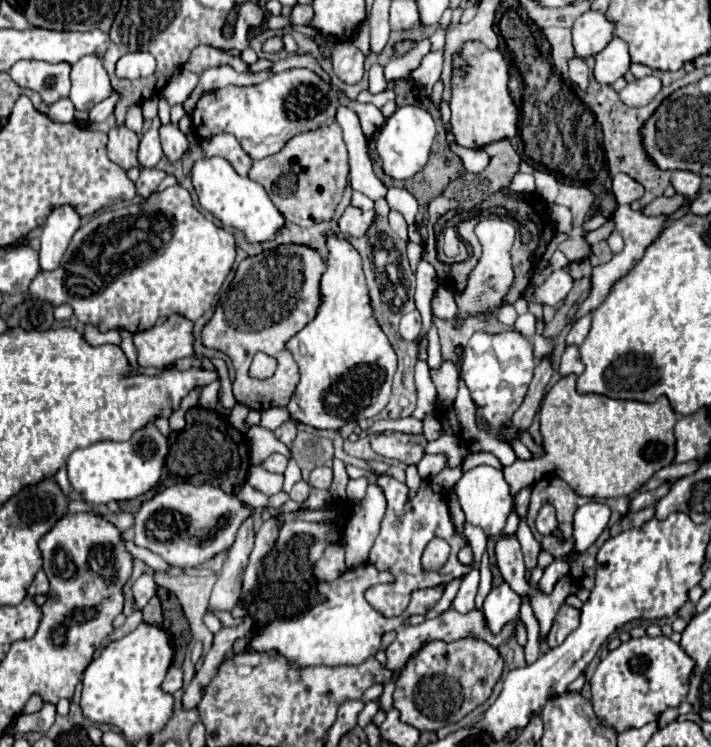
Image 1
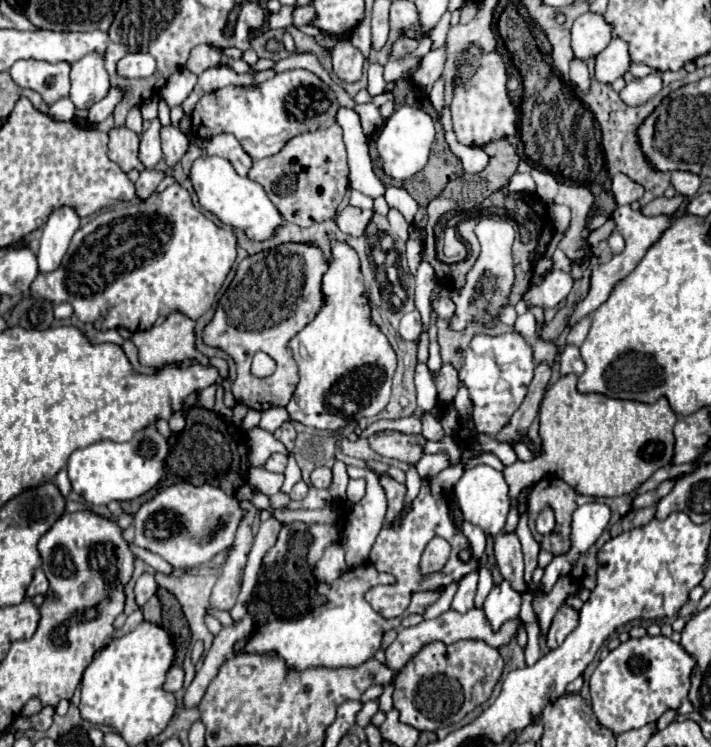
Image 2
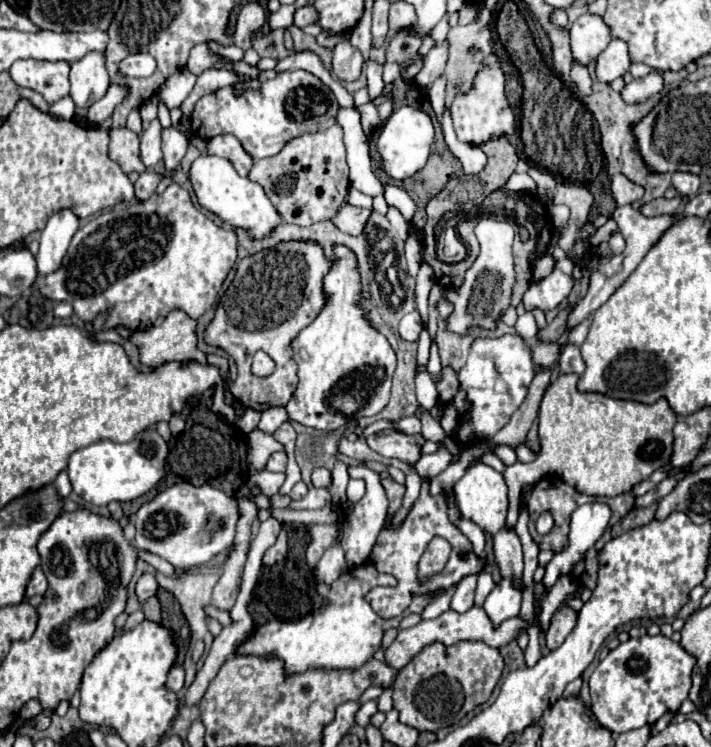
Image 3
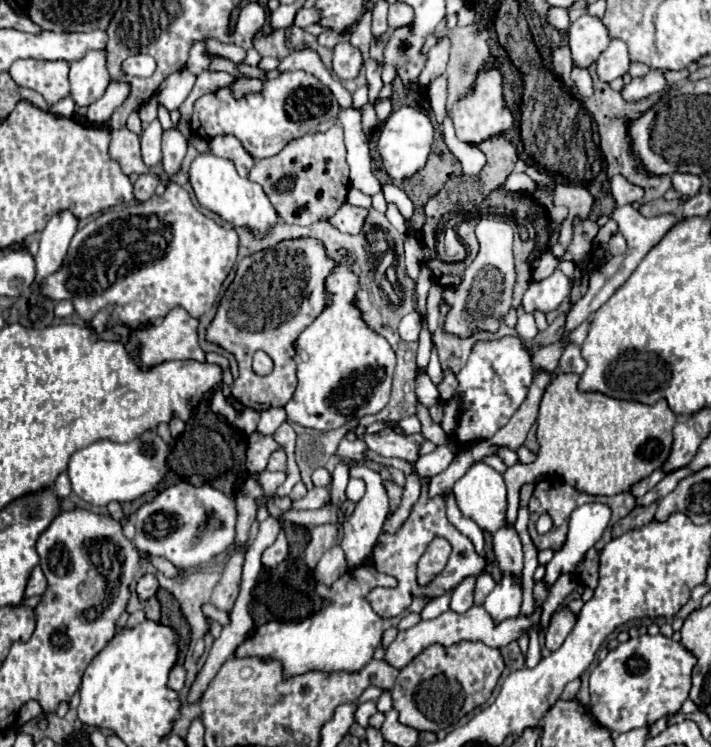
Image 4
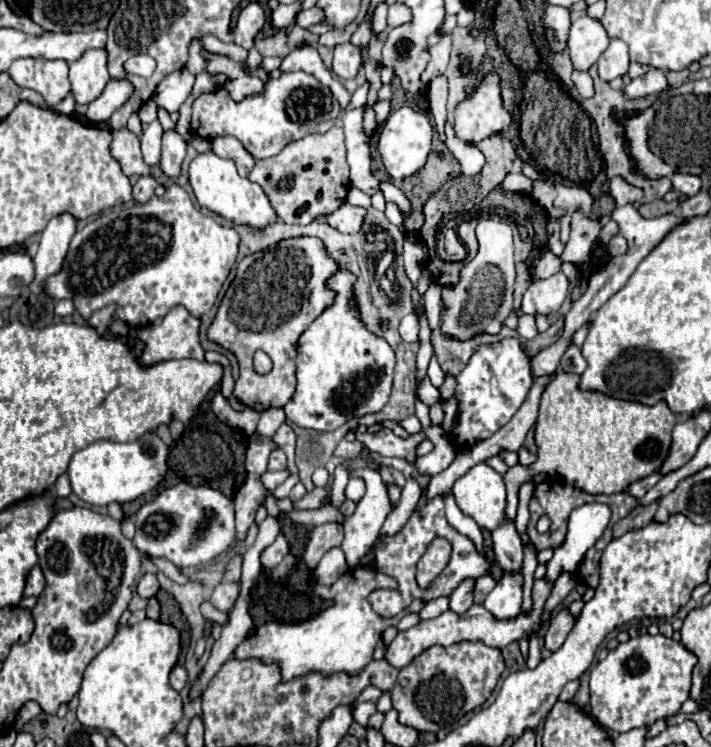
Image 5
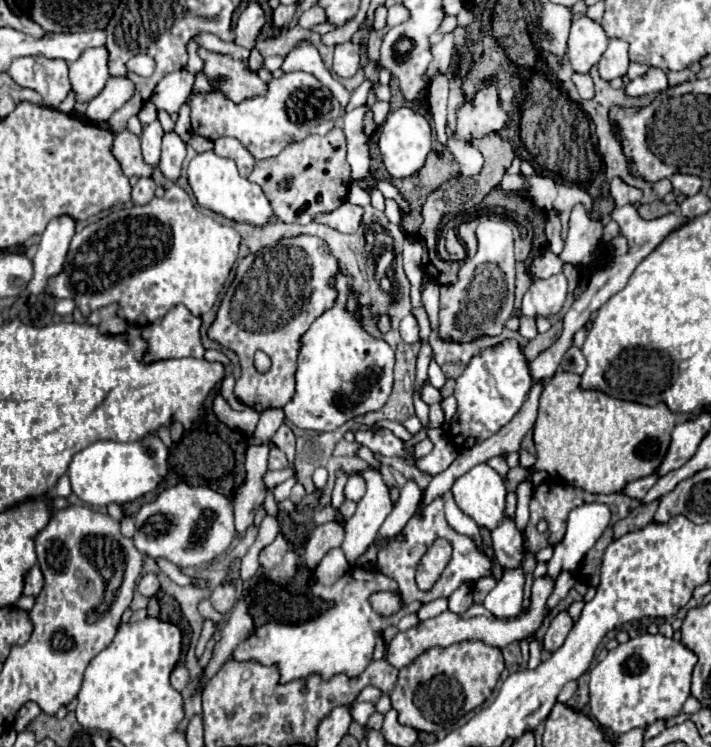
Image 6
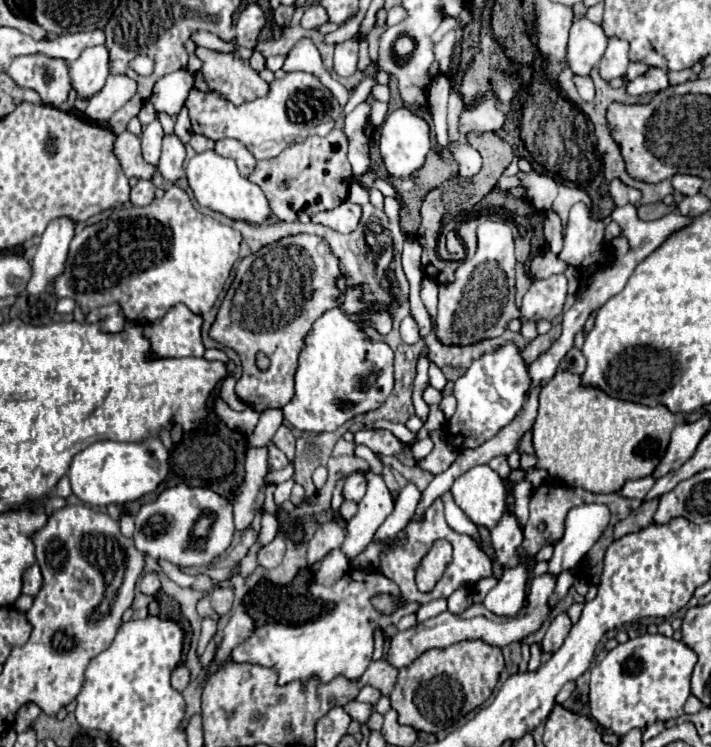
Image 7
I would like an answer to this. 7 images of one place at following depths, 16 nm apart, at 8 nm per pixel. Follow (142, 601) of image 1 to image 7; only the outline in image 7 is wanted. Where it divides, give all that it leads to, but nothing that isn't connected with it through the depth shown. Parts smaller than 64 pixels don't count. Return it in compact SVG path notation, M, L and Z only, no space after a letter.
M156 572L146 574L146 576L142 578L142 582L140 582L140 590L142 590L144 594L156 594L156 592L160 590L160 578L158 578L158 574L156 574Z

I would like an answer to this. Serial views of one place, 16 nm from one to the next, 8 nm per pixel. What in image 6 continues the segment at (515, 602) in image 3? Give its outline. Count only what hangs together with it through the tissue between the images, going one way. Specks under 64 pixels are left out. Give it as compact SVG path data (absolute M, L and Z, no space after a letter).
M524 566L506 570L504 576L494 586L494 590L490 590L486 596L486 600L484 600L486 610L490 610L498 618L516 616L522 610L524 582L526 582Z

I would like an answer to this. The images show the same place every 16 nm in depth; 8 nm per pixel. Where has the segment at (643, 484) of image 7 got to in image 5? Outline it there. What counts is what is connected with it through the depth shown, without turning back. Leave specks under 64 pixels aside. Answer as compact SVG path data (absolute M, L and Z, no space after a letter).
M654 472L654 474L650 474L650 476L642 478L642 480L636 480L636 482L632 482L632 484L626 488L626 494L630 494L630 496L634 496L634 498L640 500L660 478L662 478L660 472Z

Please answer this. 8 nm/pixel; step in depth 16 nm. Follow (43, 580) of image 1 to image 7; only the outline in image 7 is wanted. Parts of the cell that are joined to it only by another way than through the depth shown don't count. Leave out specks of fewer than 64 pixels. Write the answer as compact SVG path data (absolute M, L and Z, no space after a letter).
M32 564L24 574L22 574L22 594L36 596L42 584L42 574L38 570L38 564Z

